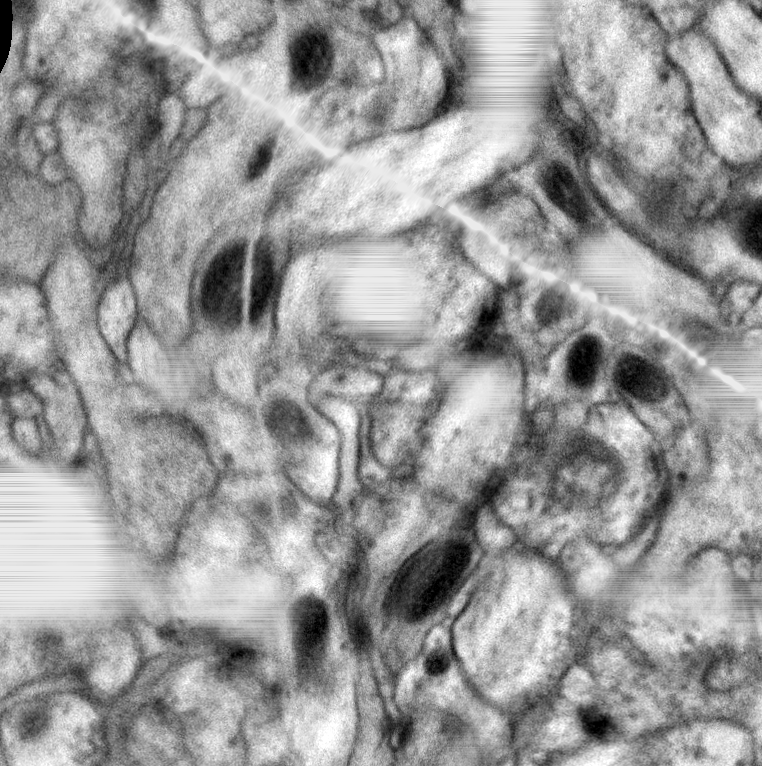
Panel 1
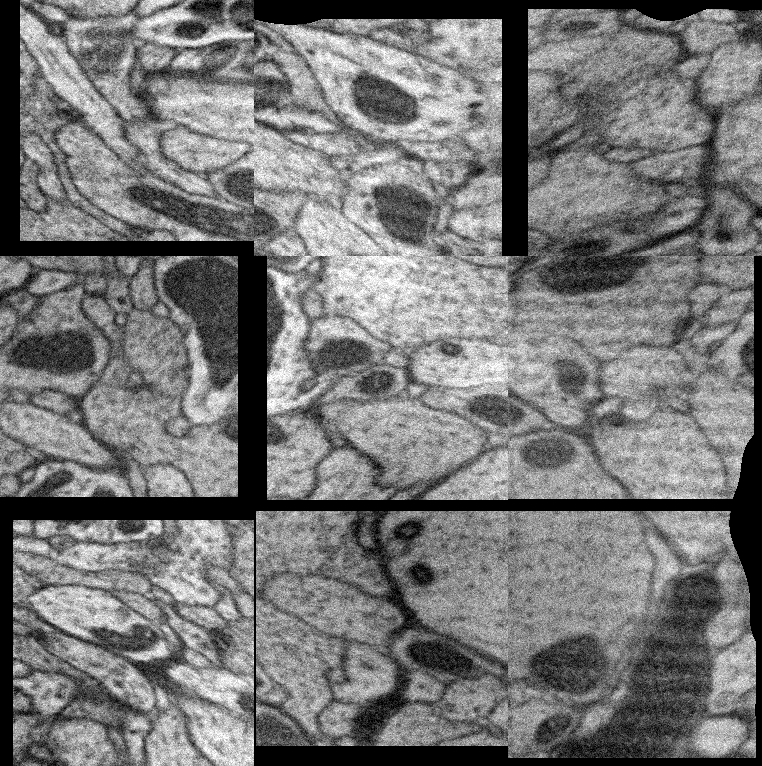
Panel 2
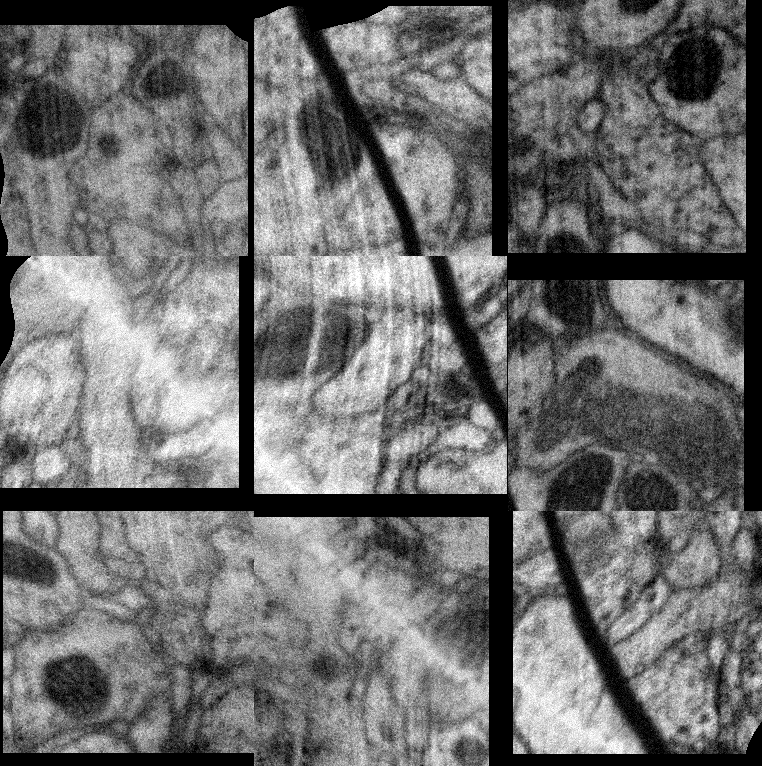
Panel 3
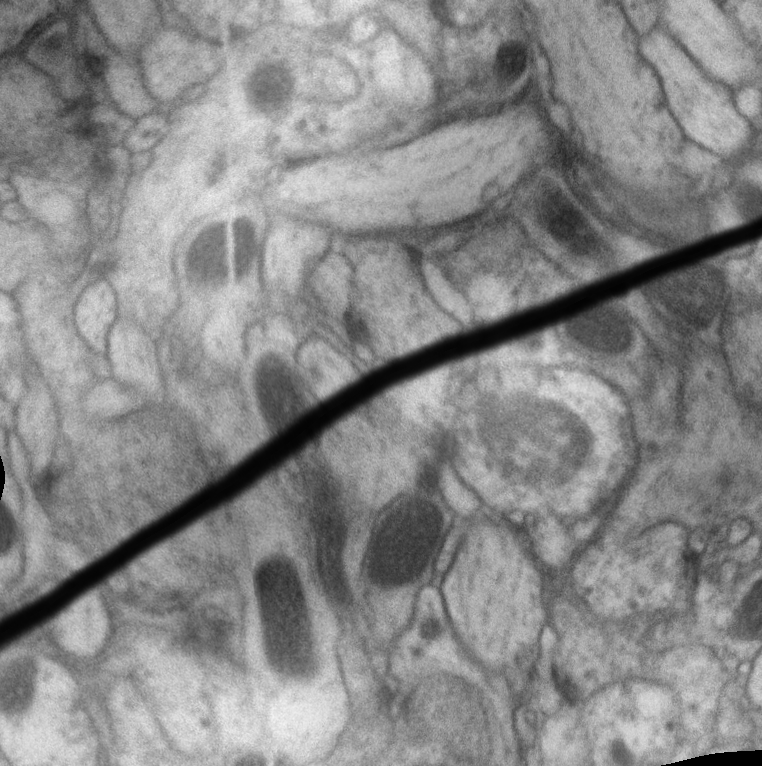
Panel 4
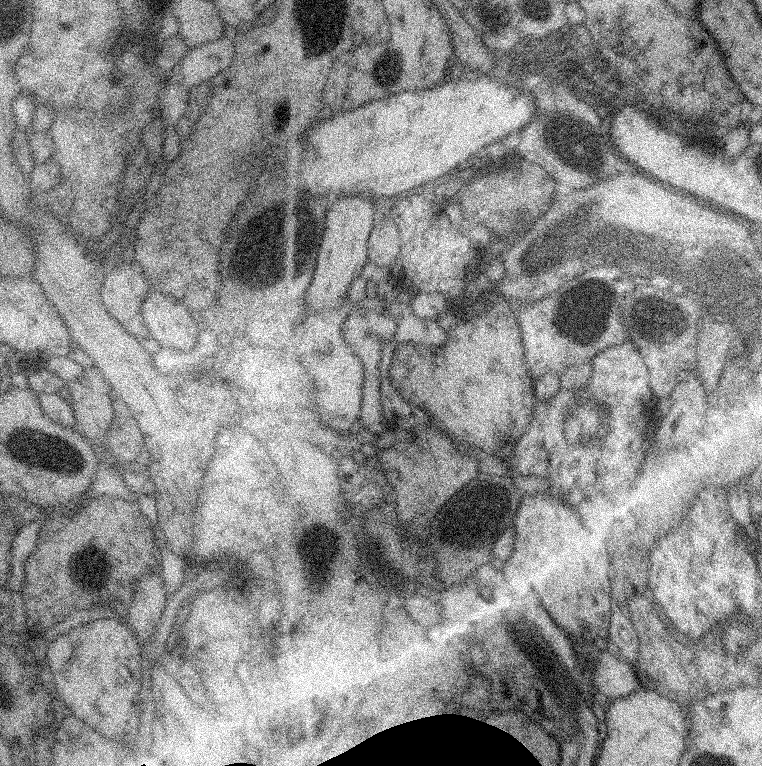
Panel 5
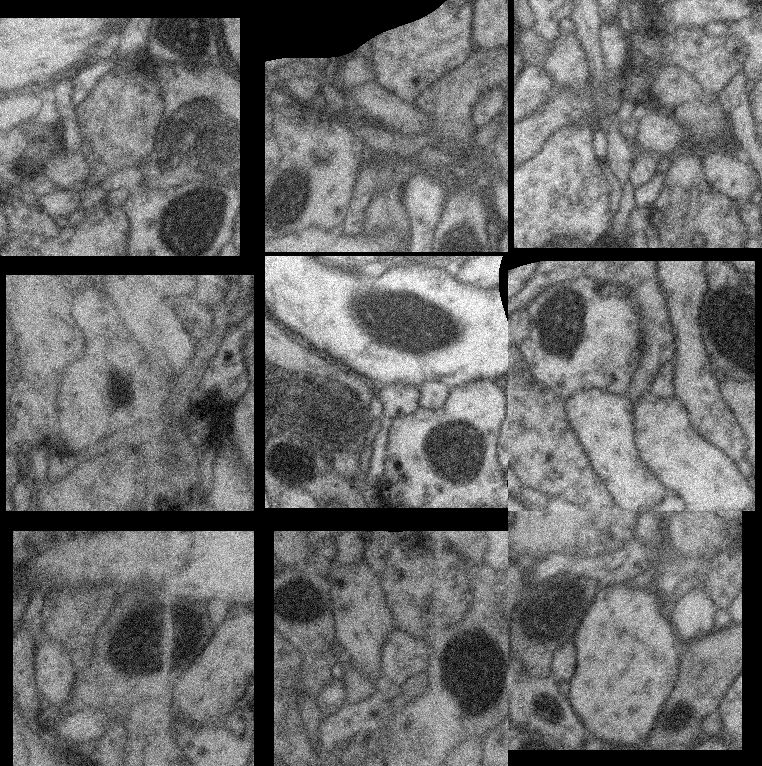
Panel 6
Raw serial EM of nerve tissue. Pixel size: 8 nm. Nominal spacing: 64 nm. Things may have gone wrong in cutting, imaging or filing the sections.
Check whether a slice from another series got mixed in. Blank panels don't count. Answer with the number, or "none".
2

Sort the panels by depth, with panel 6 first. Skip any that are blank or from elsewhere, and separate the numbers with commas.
6, 3, 5, 1, 4

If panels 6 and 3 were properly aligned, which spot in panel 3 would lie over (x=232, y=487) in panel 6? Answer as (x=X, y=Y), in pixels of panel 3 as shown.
(x=380, y=735)

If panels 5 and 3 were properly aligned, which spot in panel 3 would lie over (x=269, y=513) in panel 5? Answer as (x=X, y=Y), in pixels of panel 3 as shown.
(x=273, y=636)

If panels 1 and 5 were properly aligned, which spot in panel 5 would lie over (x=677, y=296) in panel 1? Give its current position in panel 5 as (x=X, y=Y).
(x=718, y=237)

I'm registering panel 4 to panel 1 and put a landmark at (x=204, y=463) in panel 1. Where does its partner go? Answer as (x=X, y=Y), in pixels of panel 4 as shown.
(x=193, y=459)

